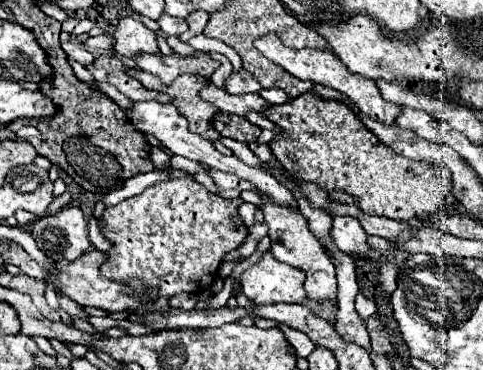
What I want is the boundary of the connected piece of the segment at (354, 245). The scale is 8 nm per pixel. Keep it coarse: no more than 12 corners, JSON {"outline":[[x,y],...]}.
{"outline":[[333,217],[331,239],[343,253],[365,255],[365,237],[355,217]]}

